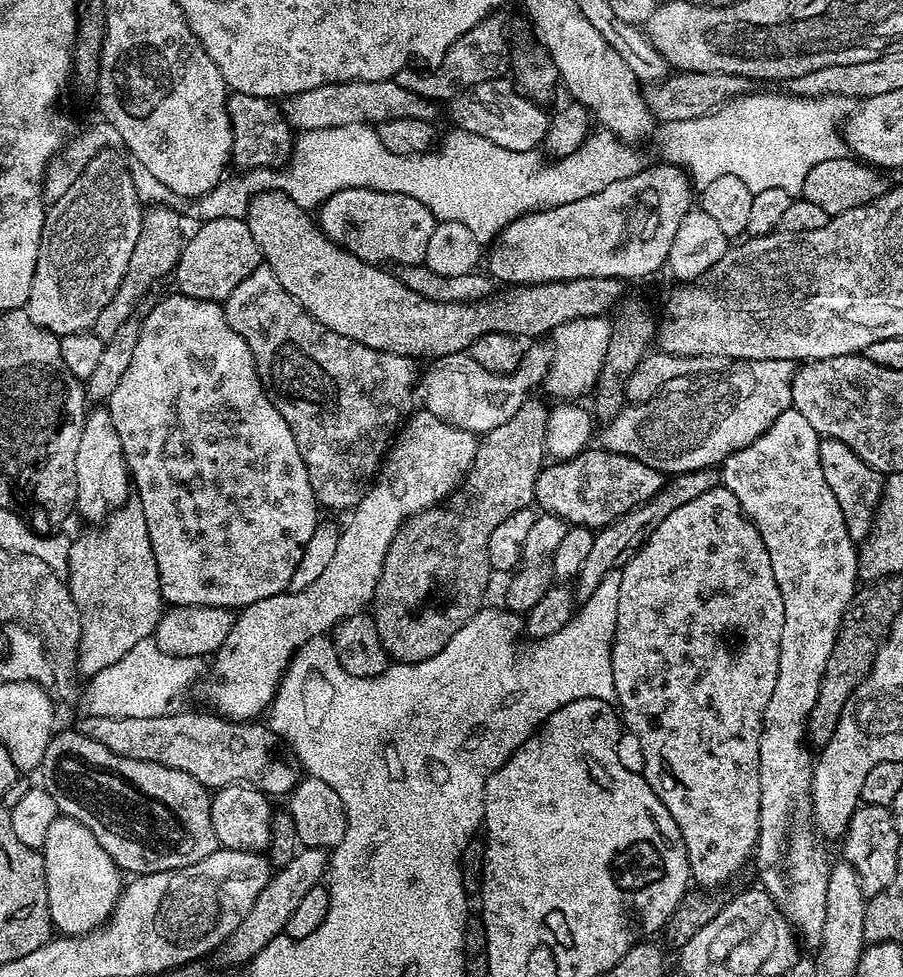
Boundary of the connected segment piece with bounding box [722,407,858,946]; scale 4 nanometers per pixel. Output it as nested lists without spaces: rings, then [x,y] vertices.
[[[794,407],[787,408],[782,415],[779,416],[773,424],[765,430],[754,442],[750,442],[750,446],[746,446],[742,450],[735,452],[733,456],[727,456],[724,459],[722,465],[722,484],[723,487],[726,487],[730,490],[730,494],[734,494],[734,498],[738,498],[740,503],[740,509],[747,514],[748,519],[751,520],[752,524],[758,530],[758,534],[762,534],[762,542],[766,542],[766,550],[770,554],[770,566],[774,566],[774,578],[778,582],[778,590],[782,594],[782,606],[784,607],[784,625],[782,626],[782,642],[780,643],[780,661],[778,662],[778,682],[774,682],[774,694],[770,694],[770,702],[766,702],[766,710],[764,711],[764,725],[762,726],[762,734],[760,735],[760,749],[758,750],[758,762],[760,763],[760,833],[756,839],[756,851],[754,853],[754,864],[756,860],[756,868],[760,871],[760,880],[759,883],[762,885],[765,892],[770,894],[770,898],[776,905],[779,906],[780,911],[784,913],[784,917],[788,919],[789,925],[797,933],[800,932],[805,936],[806,939],[812,943],[812,946],[819,945],[820,939],[823,936],[823,927],[826,923],[826,892],[827,892],[827,880],[830,869],[830,859],[824,853],[824,848],[820,843],[822,843],[821,837],[818,835],[816,826],[812,822],[812,772],[814,769],[814,752],[810,747],[808,741],[808,719],[810,718],[810,712],[814,710],[814,702],[818,702],[818,692],[822,686],[822,676],[826,670],[826,662],[830,662],[830,654],[834,650],[834,642],[838,638],[838,630],[840,629],[840,623],[842,618],[846,614],[846,610],[852,604],[852,595],[856,593],[858,587],[858,544],[857,541],[854,541],[850,538],[848,533],[848,527],[846,526],[846,518],[842,518],[842,509],[838,506],[838,498],[834,498],[834,490],[830,490],[830,486],[826,486],[826,477],[822,474],[822,462],[818,462],[818,450],[820,449],[821,436],[819,436],[814,430],[814,426],[810,426],[810,422],[806,422],[806,418],[802,418],[802,414],[798,414],[798,410]]]

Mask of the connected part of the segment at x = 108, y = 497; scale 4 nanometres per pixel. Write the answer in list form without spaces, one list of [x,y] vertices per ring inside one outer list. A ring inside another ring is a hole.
[[[96,406],[84,418],[82,442],[78,442],[78,458],[74,458],[76,475],[76,507],[84,520],[103,522],[109,513],[122,507],[130,497],[130,473],[122,450],[122,438],[114,430],[114,418],[110,418],[107,407]]]

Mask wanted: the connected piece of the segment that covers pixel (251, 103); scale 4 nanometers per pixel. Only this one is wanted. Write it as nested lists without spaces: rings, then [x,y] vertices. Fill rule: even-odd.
[[[232,92],[228,97],[228,116],[234,125],[231,163],[241,169],[270,168],[283,165],[292,155],[294,129],[284,118],[281,105],[266,96]]]

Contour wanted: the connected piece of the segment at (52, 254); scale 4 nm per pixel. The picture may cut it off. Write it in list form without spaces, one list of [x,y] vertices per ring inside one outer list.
[[[108,150],[98,152],[90,166],[78,174],[74,186],[70,186],[62,198],[47,205],[44,214],[40,244],[36,248],[34,282],[30,282],[26,311],[35,324],[55,336],[78,334],[91,329],[101,310],[106,310],[106,302],[114,298],[114,290],[118,290],[126,274],[126,266],[130,266],[134,242],[138,242],[142,205],[136,196],[129,169],[124,169],[110,153]]]

